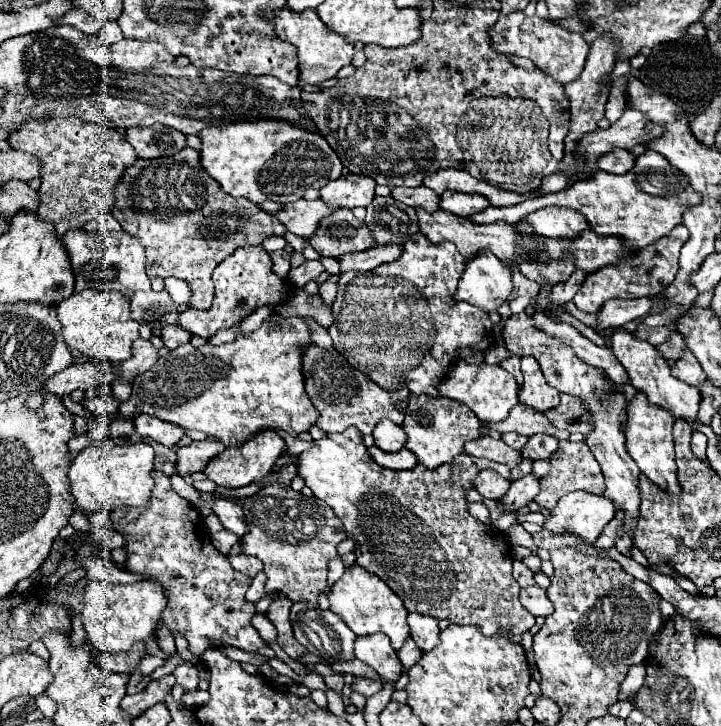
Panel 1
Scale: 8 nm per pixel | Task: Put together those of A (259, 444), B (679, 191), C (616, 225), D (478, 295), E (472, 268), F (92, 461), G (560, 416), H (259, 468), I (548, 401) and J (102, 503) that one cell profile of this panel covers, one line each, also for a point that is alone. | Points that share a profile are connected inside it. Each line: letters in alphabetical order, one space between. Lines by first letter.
A H
B C
D E
F J
G
I

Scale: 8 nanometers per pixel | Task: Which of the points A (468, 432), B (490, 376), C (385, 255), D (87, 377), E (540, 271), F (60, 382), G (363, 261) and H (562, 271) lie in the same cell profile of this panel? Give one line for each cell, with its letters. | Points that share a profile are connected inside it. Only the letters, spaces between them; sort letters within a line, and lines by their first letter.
A
B
C G
D F
E H

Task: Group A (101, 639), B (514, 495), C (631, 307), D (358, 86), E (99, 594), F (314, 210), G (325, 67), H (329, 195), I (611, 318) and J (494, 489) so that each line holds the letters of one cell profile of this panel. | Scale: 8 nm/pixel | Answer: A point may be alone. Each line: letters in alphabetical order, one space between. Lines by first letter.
A E
B
C I
D
F
G
H
J

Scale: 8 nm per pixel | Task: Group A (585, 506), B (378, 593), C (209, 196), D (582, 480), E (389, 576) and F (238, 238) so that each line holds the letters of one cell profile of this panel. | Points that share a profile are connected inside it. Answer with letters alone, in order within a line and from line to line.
A
B
C F
D
E

